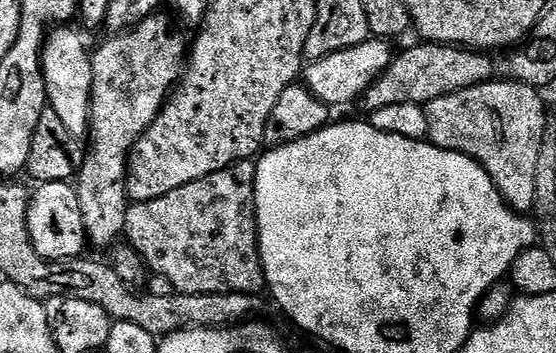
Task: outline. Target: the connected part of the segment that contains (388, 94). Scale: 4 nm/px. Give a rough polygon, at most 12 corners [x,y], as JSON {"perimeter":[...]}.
{"perimeter":[[457,45],[399,52],[370,84],[367,110],[425,107],[483,85],[493,56]]}

